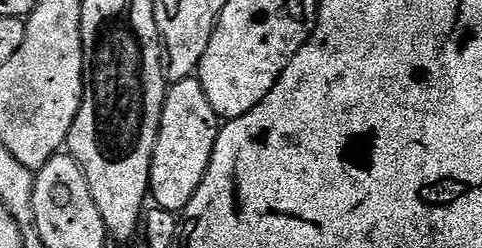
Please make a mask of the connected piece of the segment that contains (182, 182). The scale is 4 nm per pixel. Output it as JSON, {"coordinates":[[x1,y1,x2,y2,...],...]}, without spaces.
{"coordinates":[[199,78,183,79,169,86,148,182,150,199,155,206,180,213,190,205,210,165,221,126,222,120,214,113,214,105,210,105,210,97,206,97]]}

